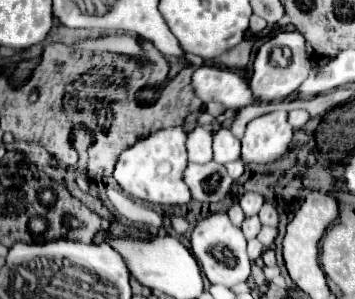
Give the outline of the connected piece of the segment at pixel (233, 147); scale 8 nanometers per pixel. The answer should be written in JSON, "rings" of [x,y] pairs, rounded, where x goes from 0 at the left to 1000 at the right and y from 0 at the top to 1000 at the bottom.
{"rings":[[[614,431],[603,445],[603,538],[648,545],[676,532],[676,472],[648,445],[648,431]]]}

